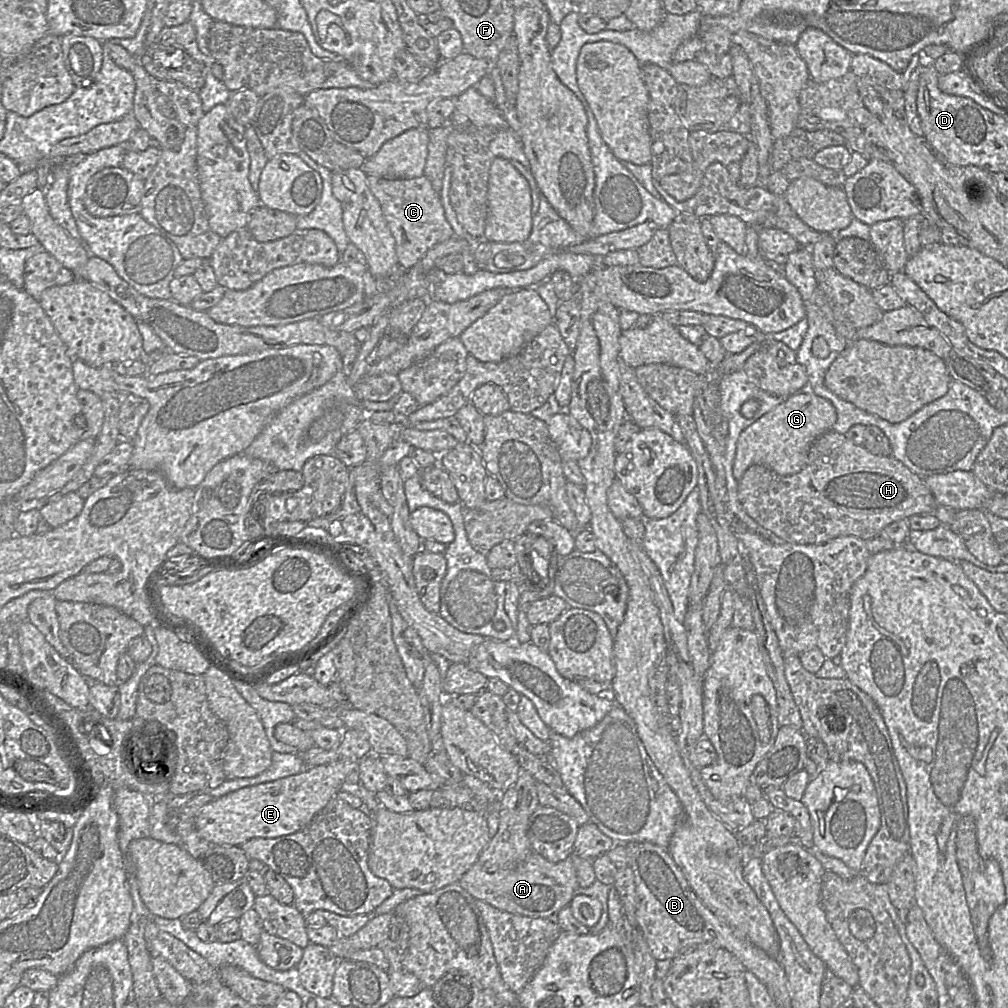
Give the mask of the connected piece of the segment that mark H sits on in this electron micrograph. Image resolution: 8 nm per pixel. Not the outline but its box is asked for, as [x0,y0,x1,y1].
[738,430,943,544]

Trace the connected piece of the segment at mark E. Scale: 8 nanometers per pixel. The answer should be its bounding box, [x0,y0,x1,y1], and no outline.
[194,760,360,846]

